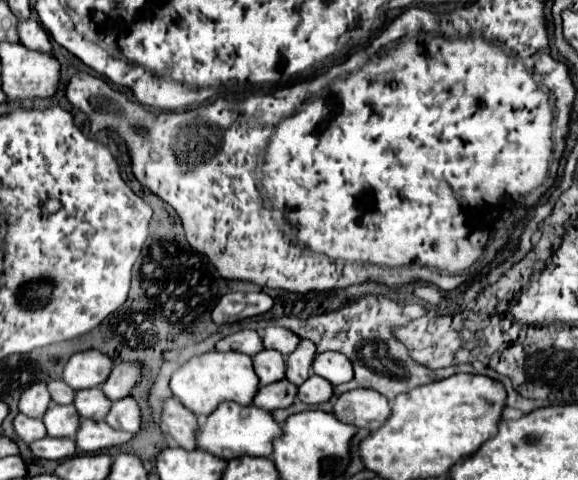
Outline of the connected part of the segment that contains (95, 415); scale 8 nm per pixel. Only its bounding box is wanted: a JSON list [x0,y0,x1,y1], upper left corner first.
[75,388,111,420]

